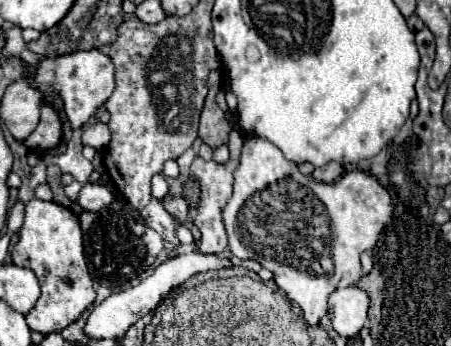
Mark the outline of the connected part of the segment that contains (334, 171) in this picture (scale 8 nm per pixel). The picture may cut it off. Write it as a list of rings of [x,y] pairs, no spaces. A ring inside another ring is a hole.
[[[329,162],[321,168],[315,168],[313,172],[313,178],[319,180],[319,182],[325,182],[325,184],[333,184],[341,174],[345,172],[345,166],[339,164],[339,162]]]

